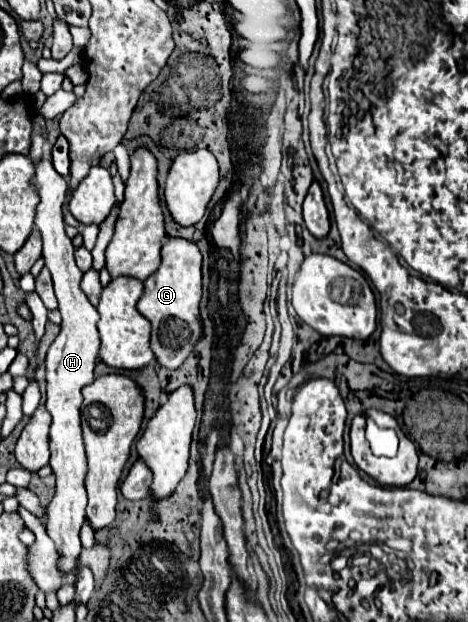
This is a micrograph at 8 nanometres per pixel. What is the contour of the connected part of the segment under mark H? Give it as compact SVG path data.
M41 161L35 165L35 179L33 183L39 187L41 203L37 207L37 219L35 225L43 237L43 259L45 267L51 271L55 295L59 301L59 313L63 317L61 331L53 345L49 347L45 365L47 365L47 409L53 415L51 431L49 431L49 445L51 445L51 467L57 475L57 487L55 497L51 499L47 507L47 535L53 539L55 549L59 553L59 571L61 573L77 573L79 569L79 555L81 555L81 541L79 541L79 529L85 521L85 507L87 507L87 493L83 487L85 479L85 447L81 437L81 405L83 395L81 389L89 383L93 383L93 367L99 351L99 333L97 333L97 321L99 313L89 303L85 293L81 291L79 283L83 273L75 265L75 247L71 245L71 239L65 235L65 223L63 223L63 203L67 193L67 181L53 169L51 161Z

